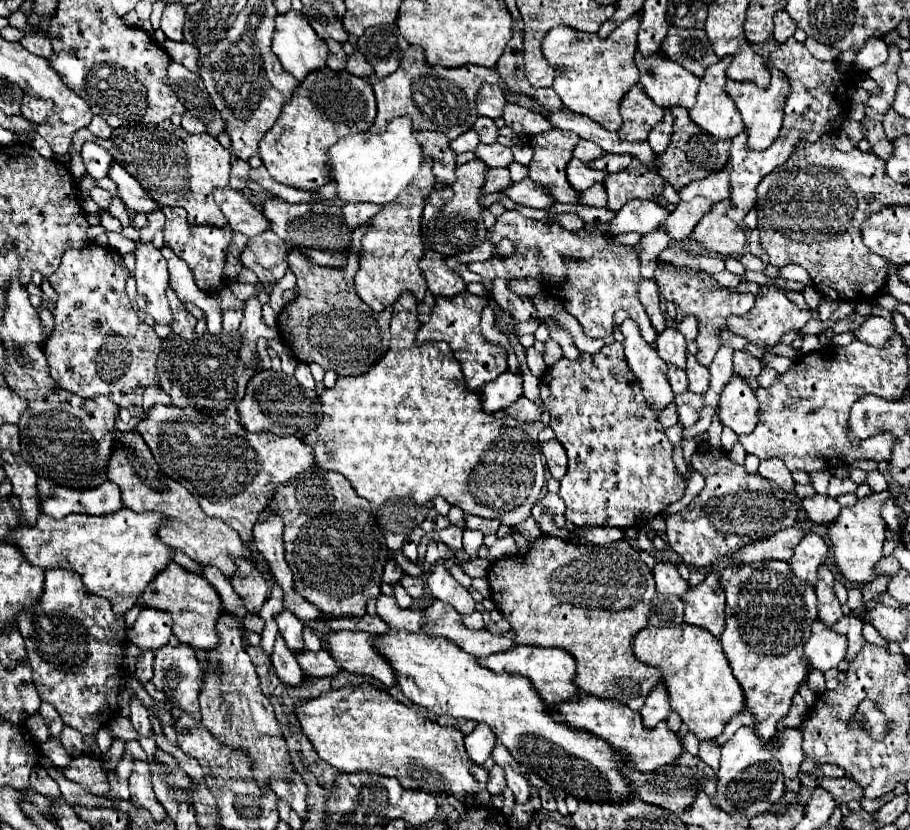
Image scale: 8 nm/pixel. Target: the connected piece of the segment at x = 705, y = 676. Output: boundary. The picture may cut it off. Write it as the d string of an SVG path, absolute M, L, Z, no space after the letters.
M692 624L674 628L646 626L634 638L634 652L642 662L662 668L662 680L668 688L672 710L680 714L682 722L686 722L690 732L700 740L720 736L730 718L744 710L744 690L728 666L720 640L708 634L708 630L700 630L700 626L696 628Z

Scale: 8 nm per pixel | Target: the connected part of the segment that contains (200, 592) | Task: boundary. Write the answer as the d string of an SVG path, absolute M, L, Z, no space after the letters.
M172 562L172 566L164 568L162 574L158 574L146 586L138 604L148 606L148 608L168 610L174 618L174 636L184 644L190 644L190 646L202 648L202 650L212 650L220 642L220 636L216 630L216 624L224 614L220 594L212 588L212 584L206 578L202 578L194 572L188 572L174 562Z

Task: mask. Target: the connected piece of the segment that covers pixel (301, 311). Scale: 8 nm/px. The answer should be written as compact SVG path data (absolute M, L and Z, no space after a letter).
M360 242L350 248L348 266L322 268L312 264L300 250L288 254L288 266L296 274L298 296L282 308L278 316L280 340L290 344L300 362L316 362L324 370L334 370L340 376L358 376L374 366L388 350L390 344L390 318L392 308L374 312L356 294L354 276L360 262Z

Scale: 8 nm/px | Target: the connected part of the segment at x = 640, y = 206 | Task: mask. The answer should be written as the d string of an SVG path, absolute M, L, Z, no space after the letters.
M632 200L610 222L610 234L624 234L624 232L648 234L652 230L658 230L664 218L668 218L668 214L670 212L664 206L652 200Z

